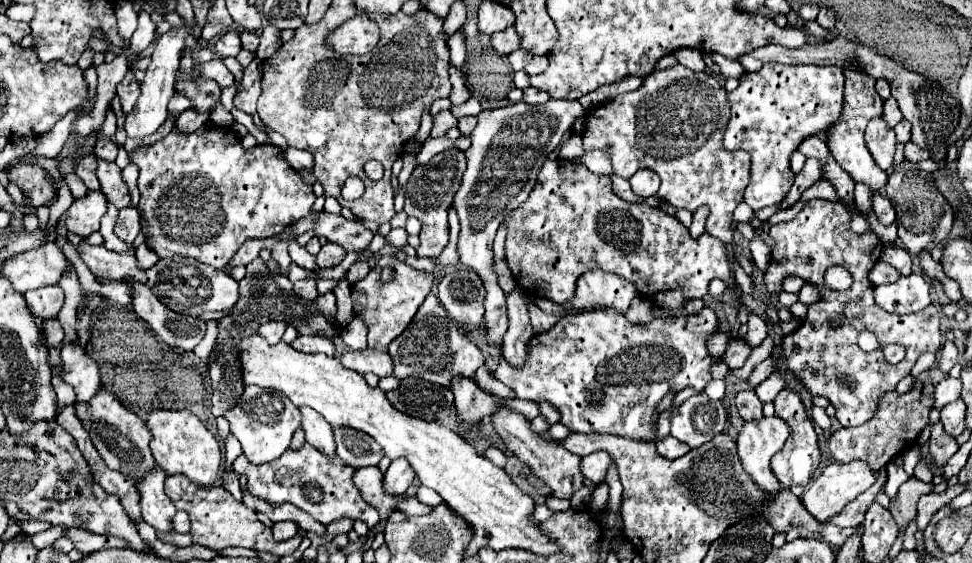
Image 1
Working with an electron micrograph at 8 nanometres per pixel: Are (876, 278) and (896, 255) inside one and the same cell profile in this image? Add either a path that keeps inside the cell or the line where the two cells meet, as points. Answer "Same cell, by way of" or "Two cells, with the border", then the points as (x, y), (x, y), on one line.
Two cells, with the border (880, 259), (894, 266), (894, 268), (896, 268), (896, 270), (898, 270), (898, 272), (900, 272), (900, 274), (903, 275)

